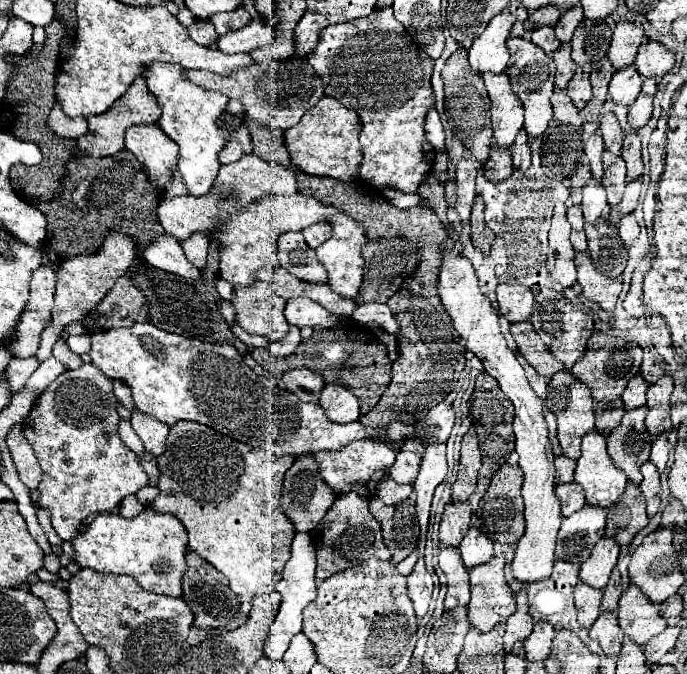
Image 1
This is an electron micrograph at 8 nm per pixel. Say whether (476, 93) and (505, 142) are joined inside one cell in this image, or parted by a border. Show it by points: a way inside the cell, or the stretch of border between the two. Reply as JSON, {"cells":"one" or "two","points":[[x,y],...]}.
{"cells":"two","points":[[482,75],[491,102],[490,110],[491,127],[493,130],[493,143]]}

